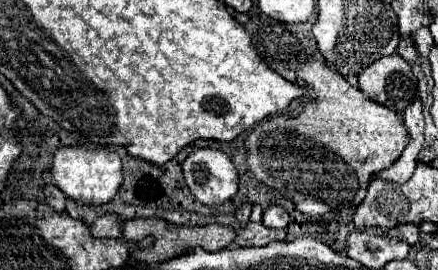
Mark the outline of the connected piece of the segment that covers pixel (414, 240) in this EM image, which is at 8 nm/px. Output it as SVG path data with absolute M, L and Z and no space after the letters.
M397 225L397 227L393 227L393 229L383 231L383 235L399 237L399 239L407 241L407 243L413 245L413 247L419 247L419 245L421 245L421 239L419 239L419 227L417 227L417 225Z

